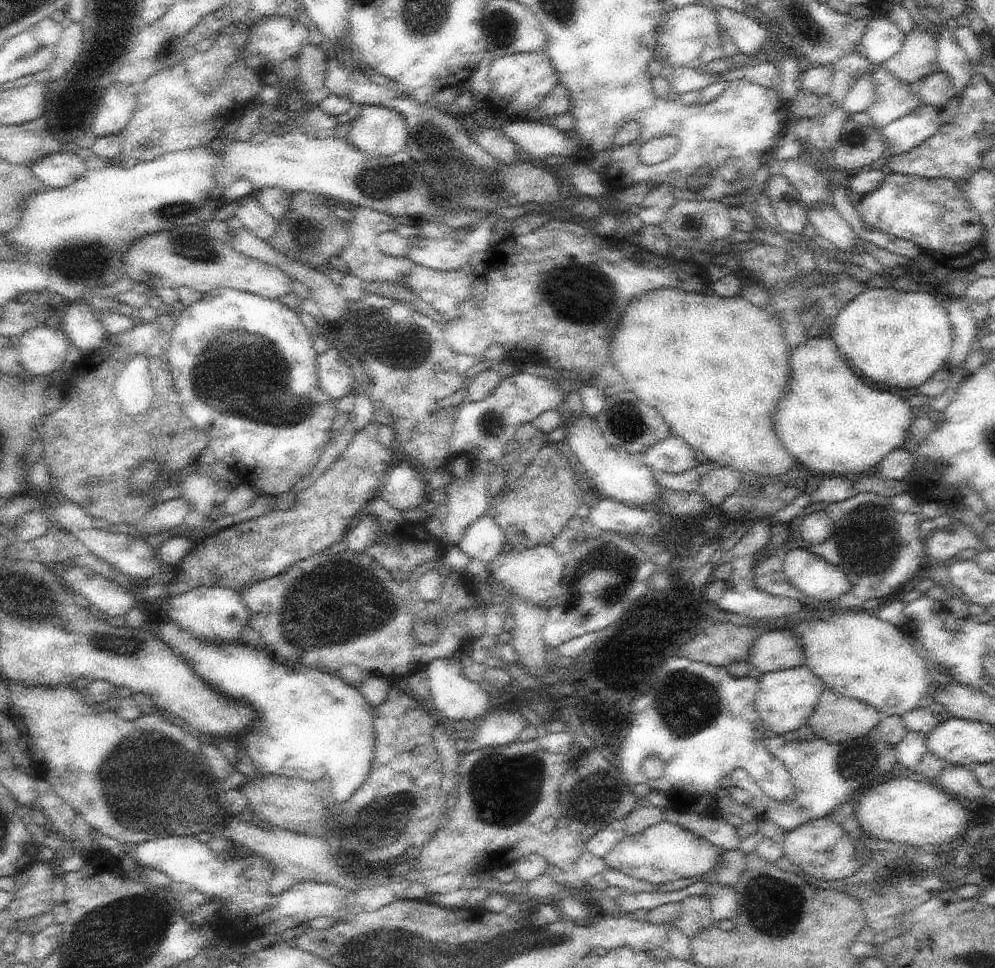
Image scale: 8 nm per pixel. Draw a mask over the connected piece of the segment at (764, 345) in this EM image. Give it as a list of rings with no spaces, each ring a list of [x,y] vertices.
[[[663,288],[663,290],[655,290],[639,300],[633,302],[633,306],[627,306],[627,312],[623,312],[621,320],[619,320],[619,328],[613,334],[611,340],[611,360],[615,364],[615,368],[619,370],[619,374],[625,380],[625,390],[631,390],[633,394],[639,396],[641,402],[657,408],[657,412],[661,414],[661,418],[665,420],[665,424],[671,430],[671,436],[679,436],[683,438],[693,450],[701,450],[707,458],[707,462],[717,462],[721,468],[731,468],[731,470],[739,470],[741,474],[761,474],[761,476],[769,476],[769,478],[777,478],[787,474],[789,470],[797,468],[799,462],[797,458],[783,446],[783,442],[779,440],[779,434],[773,428],[773,412],[775,408],[779,410],[779,404],[783,402],[785,394],[787,394],[787,380],[789,380],[789,370],[791,370],[791,346],[787,346],[785,340],[785,330],[781,326],[781,322],[769,314],[765,308],[757,308],[753,304],[749,304],[741,294],[733,296],[733,298],[721,298],[717,294],[705,296],[705,294],[689,294],[689,292],[681,292],[675,288]]]

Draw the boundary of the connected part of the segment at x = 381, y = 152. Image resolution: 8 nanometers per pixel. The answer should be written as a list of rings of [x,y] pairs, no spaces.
[[[367,106],[353,120],[349,140],[369,156],[393,156],[407,148],[407,124],[397,110]]]

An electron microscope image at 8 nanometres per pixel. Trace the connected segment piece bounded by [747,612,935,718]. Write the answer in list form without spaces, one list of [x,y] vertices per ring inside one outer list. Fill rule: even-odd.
[[[845,612],[845,614],[833,614],[827,620],[801,620],[799,616],[793,620],[791,626],[793,630],[773,630],[759,634],[755,646],[751,648],[751,654],[747,656],[749,666],[753,666],[757,674],[791,670],[805,664],[825,684],[825,688],[831,688],[841,696],[865,702],[877,708],[879,714],[883,716],[901,716],[901,718],[905,714],[911,714],[919,706],[919,700],[929,694],[931,684],[935,684],[927,670],[931,662],[915,654],[911,646],[913,638],[907,632],[895,628],[891,622],[885,622],[873,614],[869,616],[865,612]]]

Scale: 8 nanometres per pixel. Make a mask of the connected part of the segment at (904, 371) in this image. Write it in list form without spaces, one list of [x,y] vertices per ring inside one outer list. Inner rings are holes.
[[[867,288],[839,312],[831,340],[849,366],[865,378],[887,386],[919,388],[951,356],[953,326],[943,296]]]

